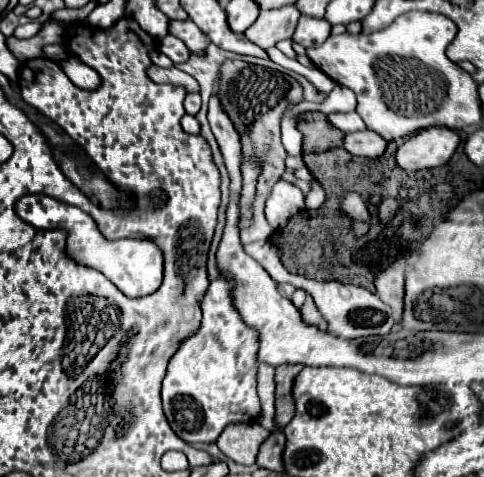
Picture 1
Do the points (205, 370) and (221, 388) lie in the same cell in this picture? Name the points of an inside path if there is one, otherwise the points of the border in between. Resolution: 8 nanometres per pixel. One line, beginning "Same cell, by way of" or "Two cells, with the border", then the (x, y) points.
Same cell, by way of (216, 376)

